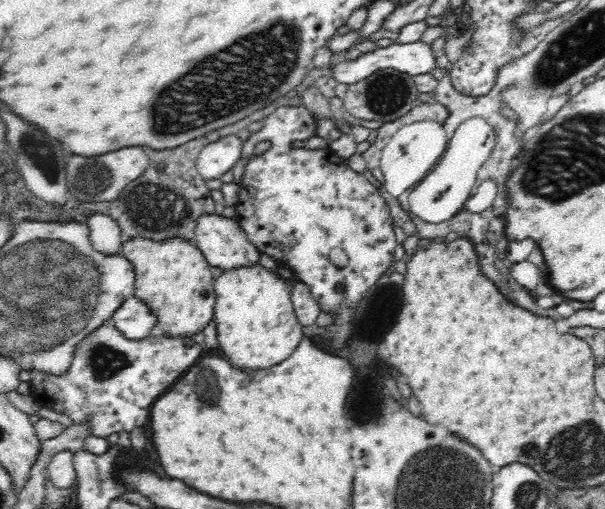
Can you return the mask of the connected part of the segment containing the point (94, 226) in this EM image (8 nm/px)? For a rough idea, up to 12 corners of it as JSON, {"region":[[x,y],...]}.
{"region":[[92,213],[86,223],[95,250],[121,253],[118,221]]}

